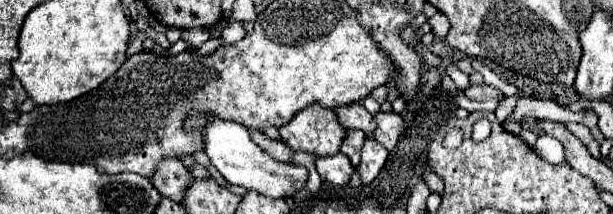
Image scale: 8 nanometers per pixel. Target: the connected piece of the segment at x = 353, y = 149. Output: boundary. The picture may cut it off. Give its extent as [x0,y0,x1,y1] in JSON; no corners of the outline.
[340,131,364,167]

